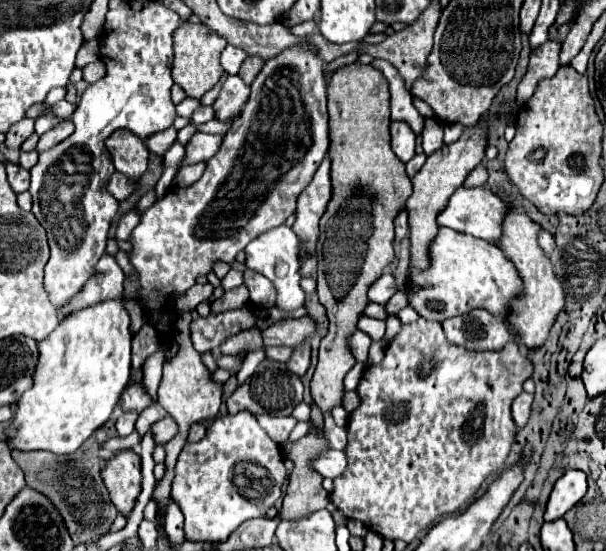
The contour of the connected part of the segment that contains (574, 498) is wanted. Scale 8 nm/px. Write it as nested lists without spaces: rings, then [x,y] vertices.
[[[568,470],[556,484],[546,504],[544,520],[552,522],[562,518],[574,504],[578,504],[588,490],[586,474],[580,470]]]

